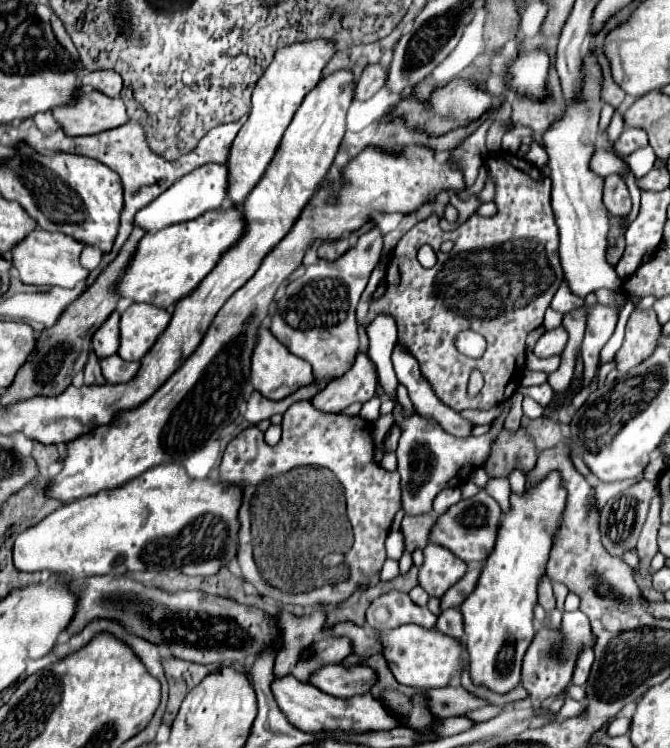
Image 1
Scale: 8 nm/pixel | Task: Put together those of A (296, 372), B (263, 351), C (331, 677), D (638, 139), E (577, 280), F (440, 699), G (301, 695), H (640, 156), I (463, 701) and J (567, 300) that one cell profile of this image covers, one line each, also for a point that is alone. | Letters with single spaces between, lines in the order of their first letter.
A B
C
D
E
F I
G
H
J

